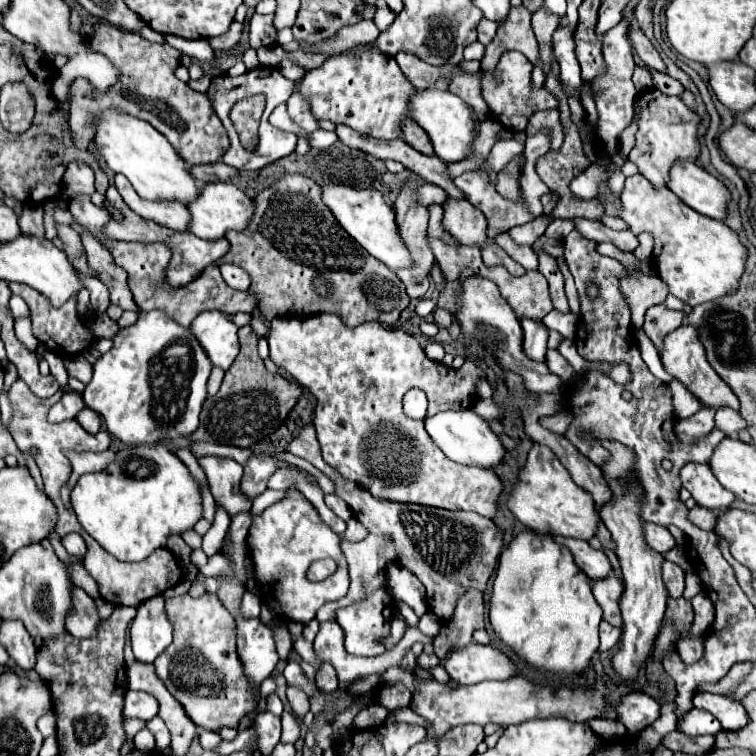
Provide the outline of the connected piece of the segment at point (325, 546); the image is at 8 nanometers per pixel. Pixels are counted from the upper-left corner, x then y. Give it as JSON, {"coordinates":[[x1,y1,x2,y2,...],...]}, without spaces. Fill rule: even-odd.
{"coordinates":[[297,489,289,491,291,493,285,499,277,501,275,505,271,505,253,519,247,537,247,547,253,553,253,543,255,543,255,555,259,555,259,563,255,563,255,573,265,603,283,619,309,623,323,603,335,601,347,593,349,573,347,573,345,555,341,551,341,537,335,535,321,521,317,509,303,497,301,491],[325,557,331,557,337,563,335,575,331,575,321,583,311,583,305,577,309,565]]}

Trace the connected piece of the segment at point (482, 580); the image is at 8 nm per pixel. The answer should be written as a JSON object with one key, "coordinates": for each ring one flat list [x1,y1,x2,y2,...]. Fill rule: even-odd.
{"coordinates":[[307,425,299,437,291,441,289,453,307,459,335,483,335,495,349,505,353,517,363,523,369,533,375,533,375,537,383,541,383,557,389,557,389,561,397,561,403,567,411,569,427,587,429,611,433,611,441,621,451,619,457,599,467,589,475,587,479,591,485,591,487,581,497,565,497,557,503,549,503,533,491,519,479,513,373,499,367,489,361,489,357,483,343,479,333,467,323,461,313,425],[385,537,389,537,389,543,385,543]]}

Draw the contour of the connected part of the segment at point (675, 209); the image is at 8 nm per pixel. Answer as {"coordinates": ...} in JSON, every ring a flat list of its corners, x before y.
{"coordinates":[[643,175,627,177,621,191,621,203,621,219,629,223,629,229,635,235,641,231,653,233,655,249,651,261,661,279,669,285,671,295,695,307,703,301,715,301,735,293,747,263,747,247,723,221,699,215,669,189,655,189]]}

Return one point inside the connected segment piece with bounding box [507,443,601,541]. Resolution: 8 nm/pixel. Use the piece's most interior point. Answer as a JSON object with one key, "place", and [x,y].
{"place":[544,497]}

